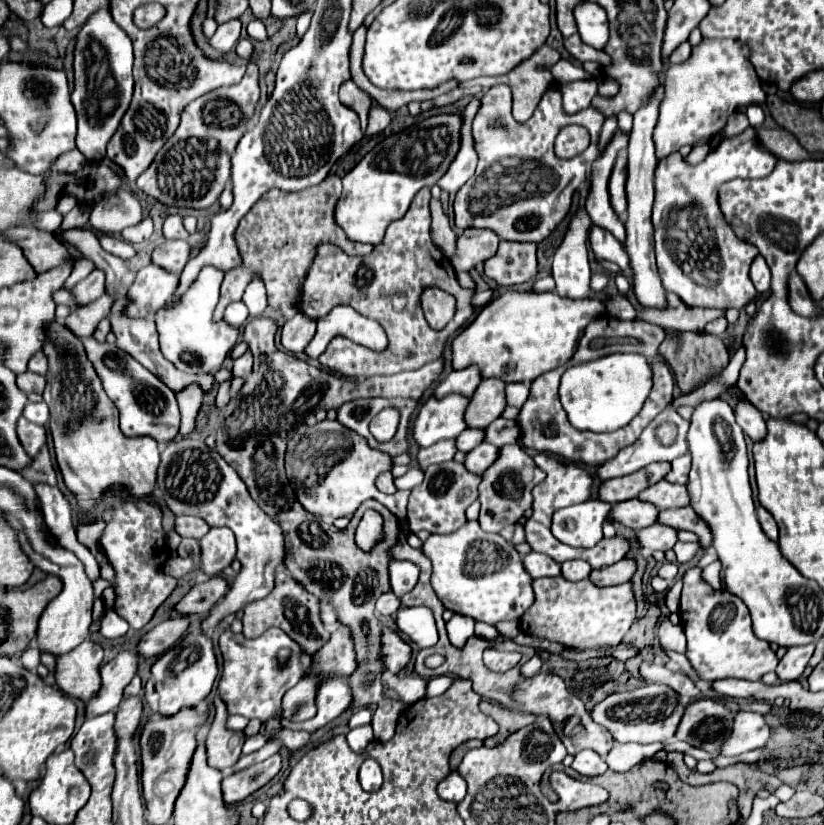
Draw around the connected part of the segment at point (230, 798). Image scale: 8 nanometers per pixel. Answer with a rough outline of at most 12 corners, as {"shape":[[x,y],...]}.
{"shape":[[276,753],[222,779],[224,803],[236,805],[282,769]]}

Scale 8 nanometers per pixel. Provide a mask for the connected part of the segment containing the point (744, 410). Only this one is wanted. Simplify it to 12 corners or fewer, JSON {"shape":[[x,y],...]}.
{"shape":[[738,401],[736,423],[754,443],[766,439],[762,413]]}

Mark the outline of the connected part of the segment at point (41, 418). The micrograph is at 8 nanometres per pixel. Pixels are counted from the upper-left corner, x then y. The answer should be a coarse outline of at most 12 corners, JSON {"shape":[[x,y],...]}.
{"shape":[[44,401],[26,403],[24,417],[36,425],[48,423]]}

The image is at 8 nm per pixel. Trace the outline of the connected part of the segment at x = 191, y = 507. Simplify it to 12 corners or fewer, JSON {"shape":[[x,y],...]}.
{"shape":[[202,439],[160,453],[156,487],[174,515],[230,527],[242,563],[202,621],[266,597],[282,529]]}

